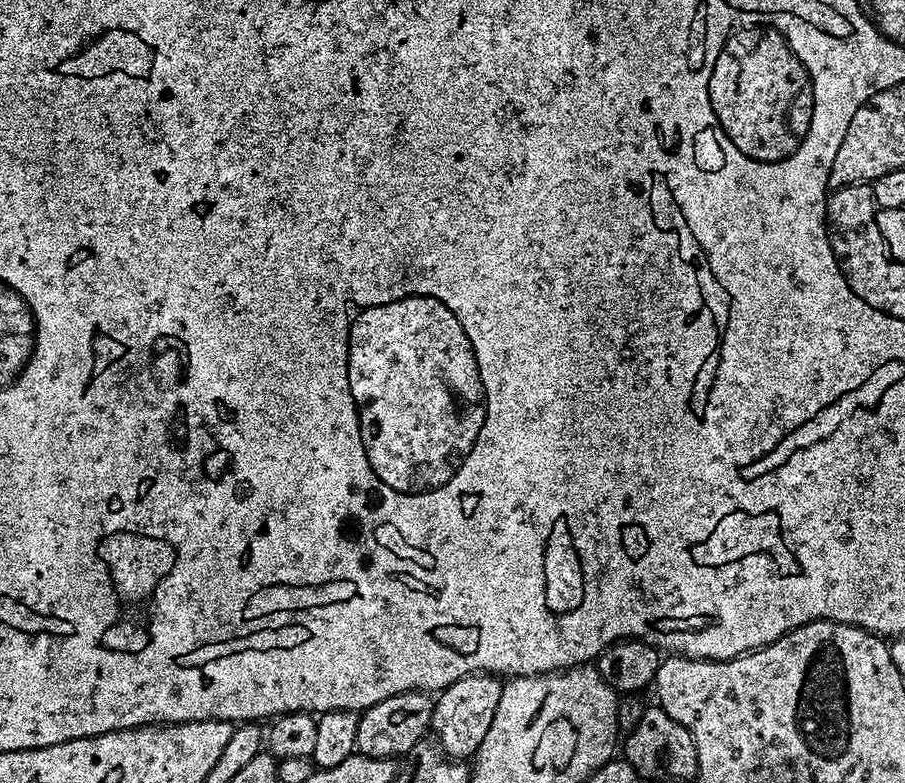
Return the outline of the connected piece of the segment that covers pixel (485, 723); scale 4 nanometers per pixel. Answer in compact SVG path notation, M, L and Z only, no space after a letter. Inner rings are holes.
M469 674L435 697L431 731L440 735L438 744L445 756L458 761L475 757L482 738L486 738L486 730L490 730L490 722L494 722L494 710L498 710L503 689L504 684L495 675Z

